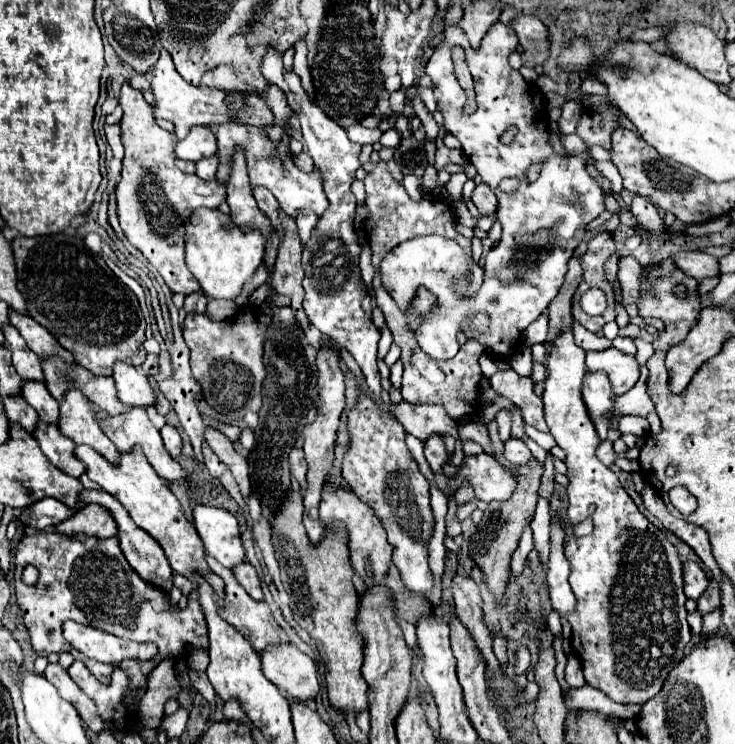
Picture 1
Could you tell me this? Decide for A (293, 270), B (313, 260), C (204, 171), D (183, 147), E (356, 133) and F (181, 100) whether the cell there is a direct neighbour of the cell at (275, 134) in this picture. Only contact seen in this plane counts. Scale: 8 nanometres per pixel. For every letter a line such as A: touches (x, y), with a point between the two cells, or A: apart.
A: touches (287, 214)
B: touches (323, 189)
C: touches (216, 167)
D: touches (216, 140)
E: apart
F: touches (227, 106)

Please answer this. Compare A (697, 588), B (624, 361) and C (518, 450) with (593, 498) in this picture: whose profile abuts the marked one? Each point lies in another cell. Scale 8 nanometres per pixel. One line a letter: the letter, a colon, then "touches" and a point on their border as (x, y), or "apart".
A: touches (683, 581)
B: touches (585, 362)
C: apart

